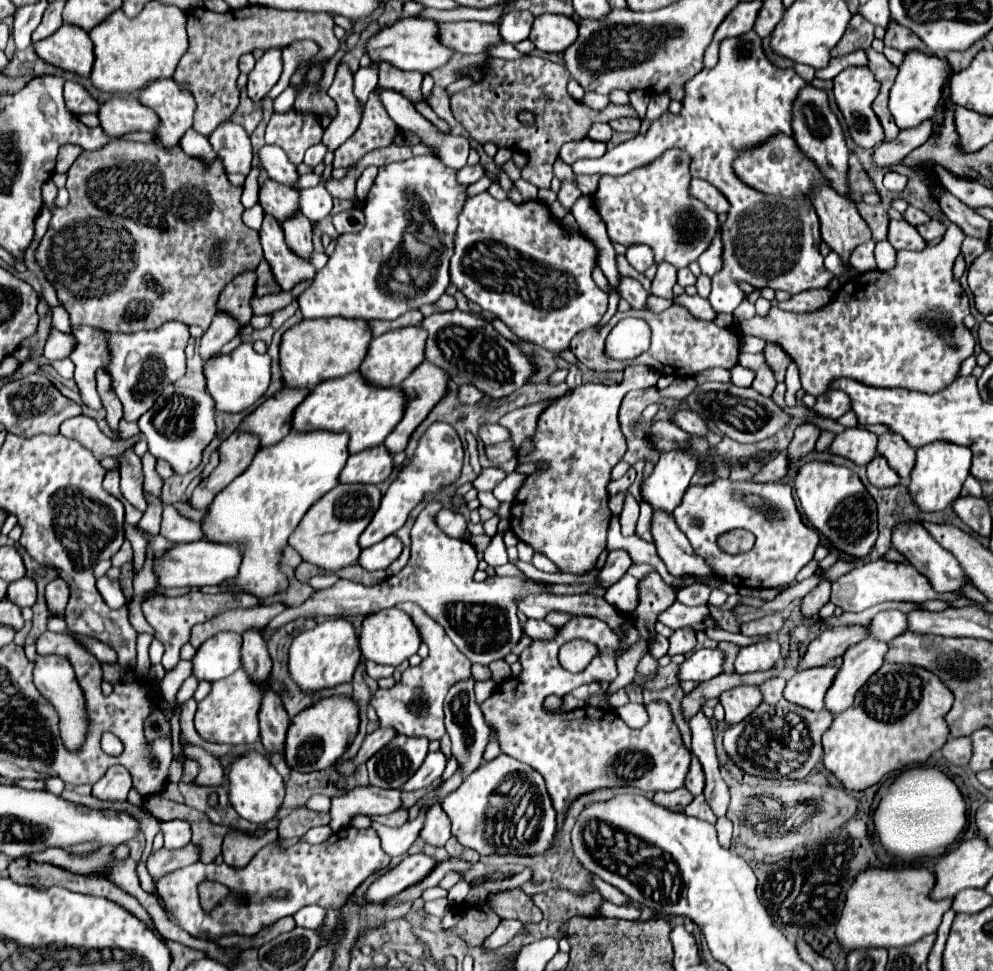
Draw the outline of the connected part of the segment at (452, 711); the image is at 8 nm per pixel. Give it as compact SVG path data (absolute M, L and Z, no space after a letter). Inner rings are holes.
M474 679L460 681L448 691L448 697L444 701L444 713L446 713L446 731L452 741L452 757L458 761L462 777L468 777L472 771L476 771L482 765L482 753L488 745L488 735L490 735L484 715L474 699Z

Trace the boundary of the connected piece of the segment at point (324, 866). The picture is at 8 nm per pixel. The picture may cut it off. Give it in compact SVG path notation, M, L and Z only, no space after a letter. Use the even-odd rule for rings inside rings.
M346 827L320 845L298 843L282 847L280 841L282 839L278 837L276 841L260 849L244 869L232 869L226 863L204 865L198 861L176 873L170 873L170 905L166 905L166 909L184 931L200 939L214 939L232 933L256 935L264 927L274 925L282 917L294 915L306 905L340 909L342 905L346 905L356 887L364 879L368 879L370 871L388 867L390 863L390 857L382 851L380 837L374 829ZM204 879L218 881L230 889L230 893L210 913L206 913L198 901L198 883ZM278 889L288 891L290 897L284 901L270 899L270 893ZM240 897L244 897L246 901L240 901Z

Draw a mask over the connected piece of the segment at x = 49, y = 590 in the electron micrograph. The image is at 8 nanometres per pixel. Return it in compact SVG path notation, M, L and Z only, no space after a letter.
M60 577L52 579L52 581L46 585L44 597L46 597L48 613L50 613L50 615L56 615L56 617L64 617L64 609L66 609L70 591L68 591L68 585L66 585Z

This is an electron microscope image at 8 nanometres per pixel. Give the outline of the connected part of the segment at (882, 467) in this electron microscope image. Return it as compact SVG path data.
M874 457L866 469L868 469L866 471L868 481L874 487L894 487L894 485L902 483L902 479L894 473L894 469L890 469L890 465L884 461L884 457Z

